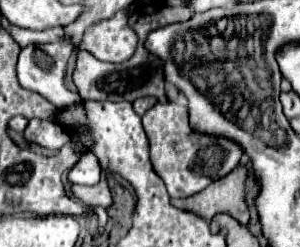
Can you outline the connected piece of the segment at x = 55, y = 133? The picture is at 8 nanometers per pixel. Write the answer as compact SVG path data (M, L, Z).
M30 119L24 137L28 143L36 143L46 149L60 149L64 143L70 141L70 135L66 133L66 129L62 129L62 125L40 119Z

